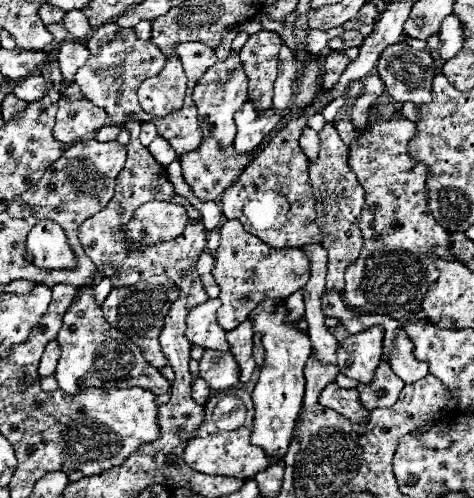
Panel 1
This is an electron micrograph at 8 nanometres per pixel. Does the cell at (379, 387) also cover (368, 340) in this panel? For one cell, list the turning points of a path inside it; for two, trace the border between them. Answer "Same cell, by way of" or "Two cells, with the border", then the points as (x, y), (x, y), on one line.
Two cells, with the border (341, 373), (344, 376), (348, 376), (348, 378), (360, 381), (362, 384), (369, 384), (373, 380), (381, 359), (383, 359)

